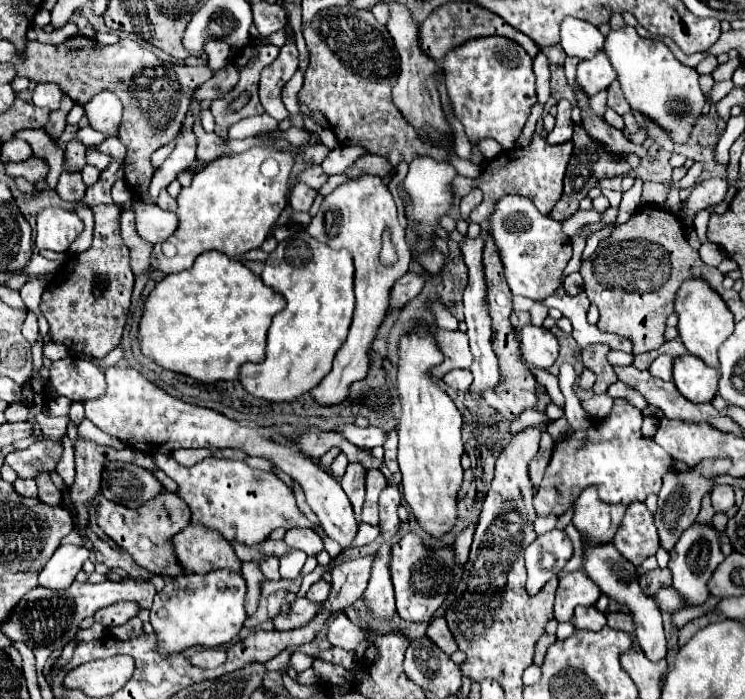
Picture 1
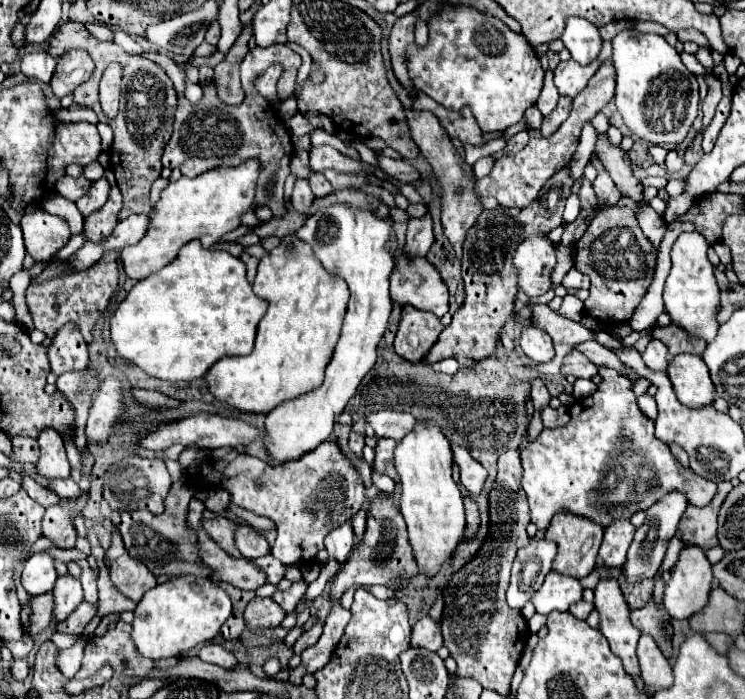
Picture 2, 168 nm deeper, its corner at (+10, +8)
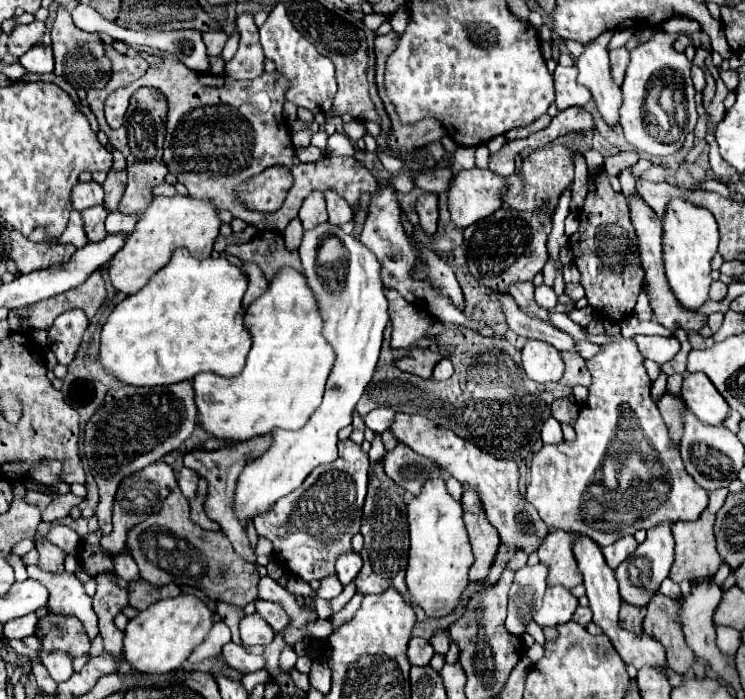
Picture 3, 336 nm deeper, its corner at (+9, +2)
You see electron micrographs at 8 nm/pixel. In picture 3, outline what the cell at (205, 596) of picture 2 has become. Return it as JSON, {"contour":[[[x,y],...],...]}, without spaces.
{"contour":[[[181,595],[173,599],[163,599],[153,603],[137,617],[133,617],[125,627],[123,657],[139,673],[165,675],[169,671],[181,669],[189,653],[205,639],[213,627],[213,613],[195,595]]]}

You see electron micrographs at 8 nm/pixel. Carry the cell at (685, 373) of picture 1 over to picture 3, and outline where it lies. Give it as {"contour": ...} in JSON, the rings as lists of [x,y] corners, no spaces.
{"contour":[[[701,373],[687,375],[683,381],[681,399],[685,401],[687,409],[707,425],[721,425],[729,415],[727,401],[713,387],[713,383],[709,383],[707,375]]]}

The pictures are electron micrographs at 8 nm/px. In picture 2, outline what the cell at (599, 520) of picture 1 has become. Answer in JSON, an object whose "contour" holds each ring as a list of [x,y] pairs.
{"contour":[[[570,511],[556,513],[552,517],[548,533],[546,533],[546,539],[556,541],[556,545],[558,545],[558,553],[556,553],[552,569],[558,571],[558,573],[568,573],[568,575],[572,575],[576,579],[586,577],[596,567],[602,535],[604,535],[604,527],[598,525],[598,523],[594,523],[588,517],[580,517],[580,515],[574,515]]]}

